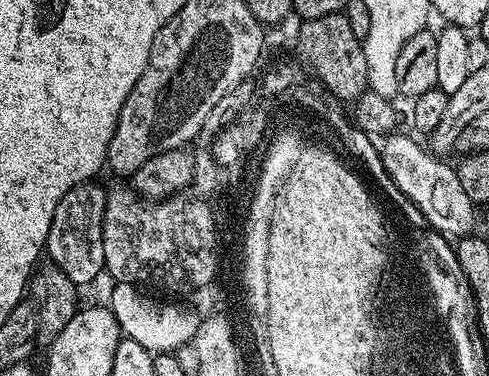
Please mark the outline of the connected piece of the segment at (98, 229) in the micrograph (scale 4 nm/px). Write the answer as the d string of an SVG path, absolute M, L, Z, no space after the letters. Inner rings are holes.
M95 180L83 181L74 186L54 207L50 231L46 242L47 256L52 256L51 264L61 269L73 285L83 287L105 272L102 231L104 230L104 187L96 185Z

